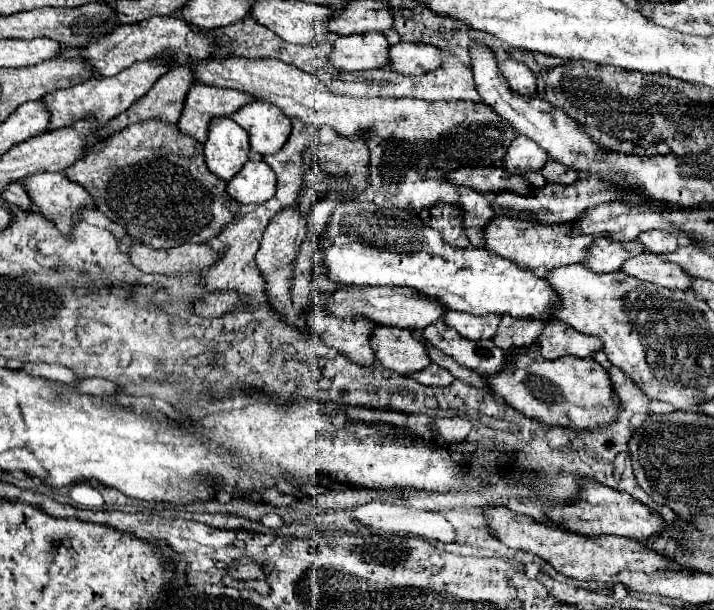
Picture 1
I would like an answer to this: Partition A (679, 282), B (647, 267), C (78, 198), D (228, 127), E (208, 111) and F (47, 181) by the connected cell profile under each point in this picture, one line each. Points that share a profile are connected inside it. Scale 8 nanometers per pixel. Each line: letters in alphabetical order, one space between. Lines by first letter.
A B
C F
D
E

